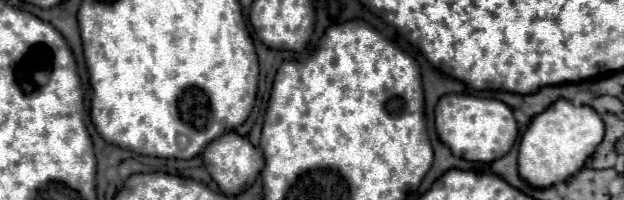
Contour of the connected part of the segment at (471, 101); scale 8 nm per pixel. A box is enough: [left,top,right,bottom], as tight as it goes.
[436,94,518,162]

